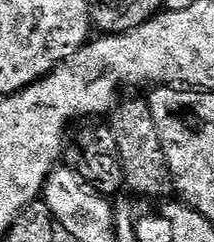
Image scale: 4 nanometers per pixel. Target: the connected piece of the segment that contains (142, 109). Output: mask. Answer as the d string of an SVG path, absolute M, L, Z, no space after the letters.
M120 101L109 115L109 125L113 140L117 140L117 152L126 189L131 189L130 193L135 196L146 196L148 199L155 198L154 200L166 199L173 190L171 173L165 160L165 152L161 148L161 140L157 136L157 128L153 124L153 112L146 101Z

